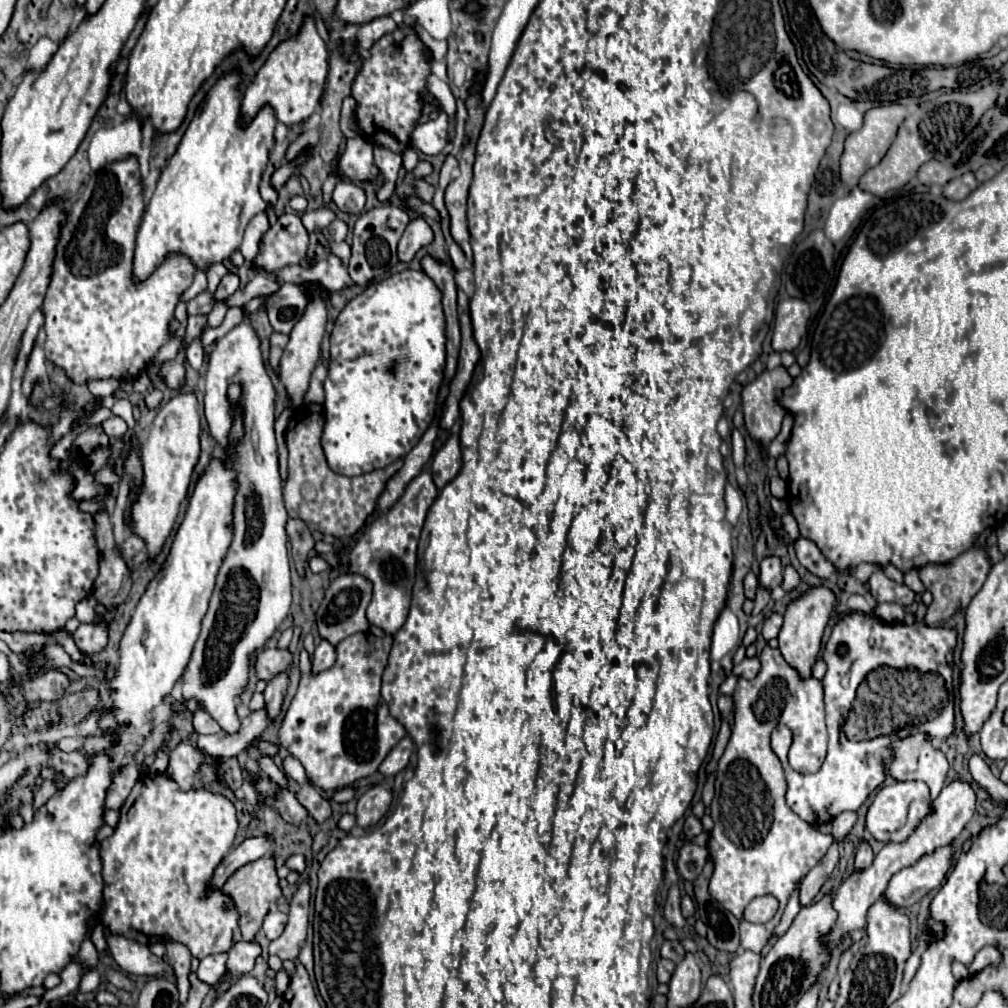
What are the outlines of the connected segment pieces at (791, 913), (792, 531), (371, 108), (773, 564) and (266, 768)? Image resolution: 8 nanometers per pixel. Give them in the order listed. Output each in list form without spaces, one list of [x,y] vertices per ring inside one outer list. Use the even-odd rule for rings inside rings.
[[[798,888],[792,892],[792,896],[790,896],[790,900],[788,900],[788,904],[786,904],[786,910],[784,910],[784,916],[782,916],[782,920],[780,920],[780,926],[774,930],[774,934],[784,934],[788,928],[790,928],[790,924],[792,924],[792,920],[794,920],[794,916],[800,912],[800,900],[798,900]]]
[[[792,514],[782,516],[782,528],[784,528],[786,536],[788,536],[792,542],[800,536],[800,532],[798,532],[798,524],[796,524],[796,520],[794,520],[794,516],[792,516]]]
[[[400,24],[392,34],[386,34],[372,46],[372,56],[366,60],[352,84],[352,96],[358,102],[358,124],[366,138],[404,152],[410,146],[410,136],[420,118],[422,94],[426,92],[426,76],[430,74],[430,52],[410,26]]]
[[[770,556],[770,558],[764,558],[760,562],[760,584],[768,590],[776,588],[782,584],[782,564],[780,564],[780,558],[778,556]]]
[[[267,756],[267,758],[261,758],[259,760],[259,765],[262,771],[266,773],[274,782],[283,787],[287,786],[288,779],[285,773],[275,765],[271,757]]]

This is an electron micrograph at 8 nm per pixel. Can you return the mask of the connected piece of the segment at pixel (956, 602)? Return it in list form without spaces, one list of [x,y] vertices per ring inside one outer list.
[[[970,548],[950,564],[926,564],[926,568],[920,568],[922,584],[934,594],[934,600],[928,606],[924,622],[928,626],[946,626],[946,620],[952,614],[956,614],[956,610],[966,608],[972,596],[982,588],[988,570],[990,570],[990,562],[984,548]]]

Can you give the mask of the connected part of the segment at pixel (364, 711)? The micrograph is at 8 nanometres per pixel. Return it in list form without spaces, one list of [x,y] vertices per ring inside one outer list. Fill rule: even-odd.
[[[356,632],[354,636],[348,636],[346,640],[342,640],[342,644],[336,646],[338,650],[338,660],[332,668],[314,674],[311,670],[310,657],[300,660],[300,686],[298,692],[284,716],[284,722],[280,726],[280,744],[302,762],[308,780],[322,788],[322,790],[340,790],[346,788],[350,784],[354,784],[356,780],[370,776],[378,770],[378,766],[382,764],[382,760],[388,756],[388,752],[398,744],[398,740],[402,740],[406,736],[404,726],[394,720],[388,712],[386,702],[380,696],[380,680],[382,680],[382,672],[386,668],[386,660],[390,654],[390,646],[392,646],[392,638],[384,636],[378,638],[370,632]],[[360,714],[360,724],[364,726],[364,730],[372,730],[370,734],[370,764],[368,762],[360,762],[360,752],[356,750],[356,740],[352,740],[352,730],[354,730],[354,722],[352,716]]]

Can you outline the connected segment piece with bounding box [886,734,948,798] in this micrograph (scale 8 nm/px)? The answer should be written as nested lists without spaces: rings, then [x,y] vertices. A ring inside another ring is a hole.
[[[914,734],[892,744],[894,760],[888,764],[888,774],[896,780],[922,780],[928,784],[932,798],[936,798],[944,786],[948,760],[932,748],[924,734]]]

